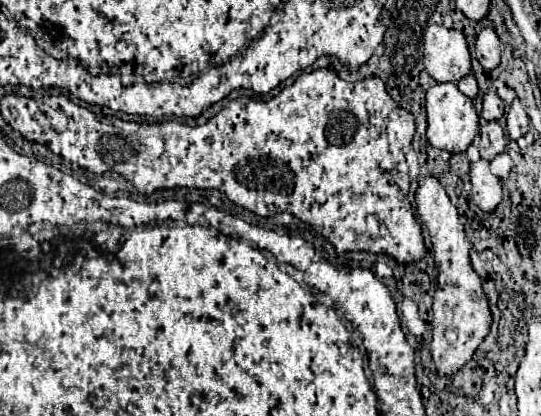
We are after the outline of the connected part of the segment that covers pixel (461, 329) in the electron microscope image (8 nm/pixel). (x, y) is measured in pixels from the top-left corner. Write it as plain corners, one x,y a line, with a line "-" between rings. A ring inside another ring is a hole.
425,177
417,187
415,203
417,203
419,217
425,221
429,229
433,251
435,251
435,261
439,269
437,291
435,291
435,301
433,301
431,355
433,355
433,363
439,375
453,375
473,357
475,349
489,333
491,311
487,305
487,297
481,289
481,279
471,267
471,259
469,259
471,243
467,241
465,229
459,221
457,207
449,201
449,195
441,187
441,183
435,177
-
447,331
455,331
455,337
447,339
445,337

